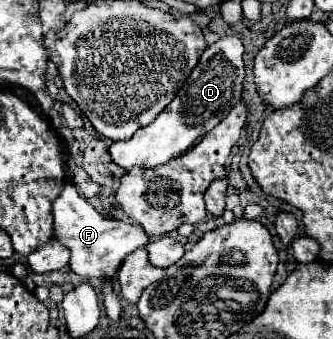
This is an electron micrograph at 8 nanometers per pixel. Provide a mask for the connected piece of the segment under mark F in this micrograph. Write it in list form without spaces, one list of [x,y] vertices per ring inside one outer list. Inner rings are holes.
[[[71,180],[65,182],[61,194],[53,202],[53,226],[55,238],[71,250],[71,272],[79,276],[111,276],[113,272],[117,272],[121,260],[127,254],[131,254],[137,248],[145,248],[151,242],[141,226],[121,220],[109,220],[103,214],[99,214],[85,198],[77,194]]]

